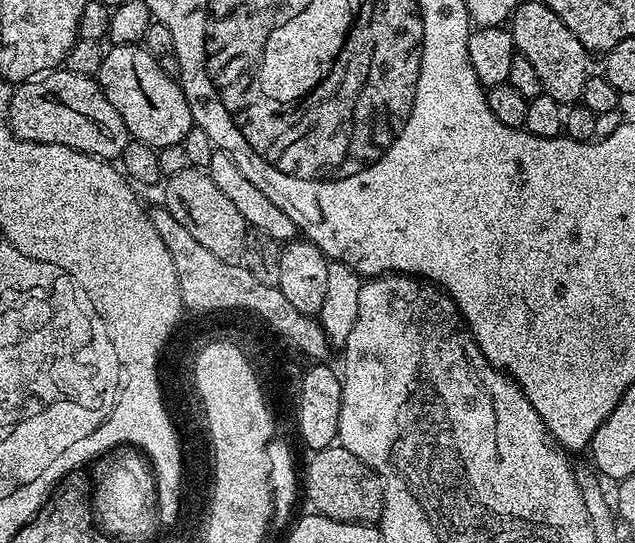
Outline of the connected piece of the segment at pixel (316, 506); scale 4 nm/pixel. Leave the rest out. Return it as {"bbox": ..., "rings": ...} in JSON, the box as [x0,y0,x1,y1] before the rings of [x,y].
{"bbox":[302,444,384,523],"rings":[[[339,444],[317,449],[302,474],[302,488],[307,496],[311,508],[317,515],[328,517],[334,521],[348,523],[369,523],[377,521],[380,517],[381,506],[384,504],[384,488],[381,486],[380,477],[372,468],[368,468],[356,455],[352,455]]]}

